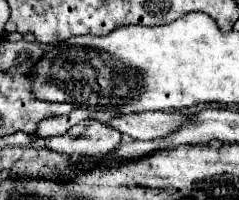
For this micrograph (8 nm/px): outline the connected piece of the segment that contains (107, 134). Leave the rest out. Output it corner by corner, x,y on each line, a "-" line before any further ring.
82,120
72,126
66,134
48,136
46,146
58,154
66,154
72,158
100,158
116,150
120,146
122,134
98,120

